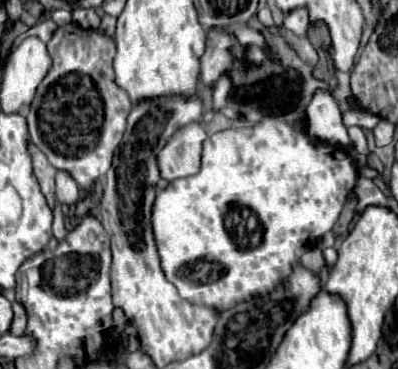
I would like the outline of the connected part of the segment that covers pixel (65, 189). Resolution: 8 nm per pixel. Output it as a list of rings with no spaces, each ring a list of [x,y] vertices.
[[[63,170],[57,172],[57,200],[61,204],[69,204],[69,206],[79,200],[79,186],[77,186],[77,182],[69,174],[65,174]]]

